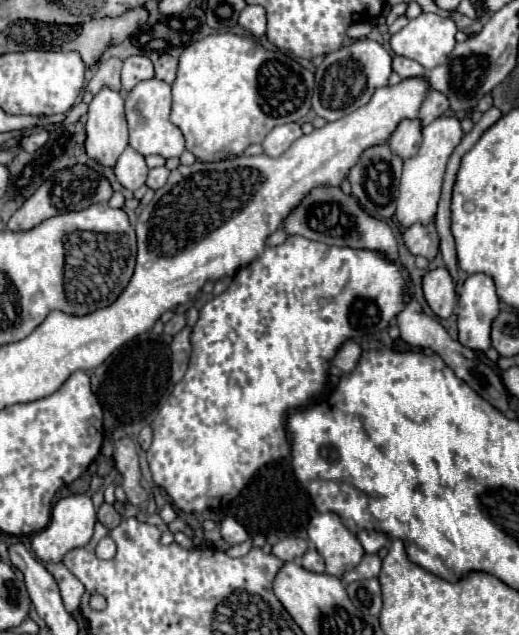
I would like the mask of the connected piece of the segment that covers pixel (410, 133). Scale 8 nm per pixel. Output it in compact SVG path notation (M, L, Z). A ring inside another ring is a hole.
M419 119L415 121L401 121L401 125L395 129L395 133L389 139L391 151L401 157L403 161L415 157L421 145L421 125Z

